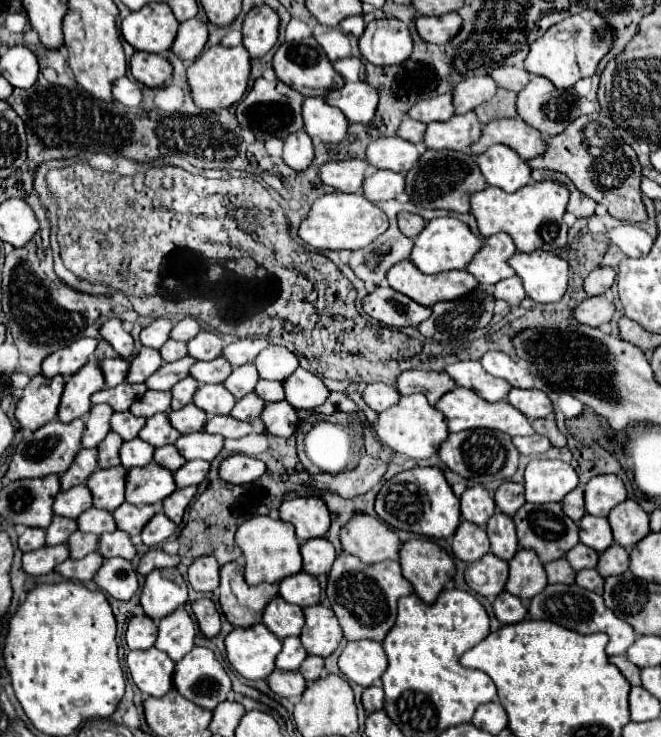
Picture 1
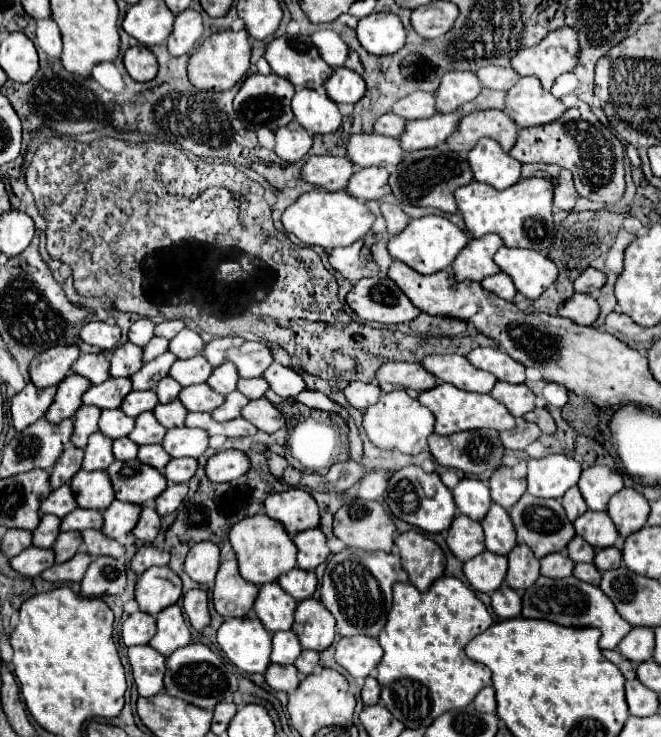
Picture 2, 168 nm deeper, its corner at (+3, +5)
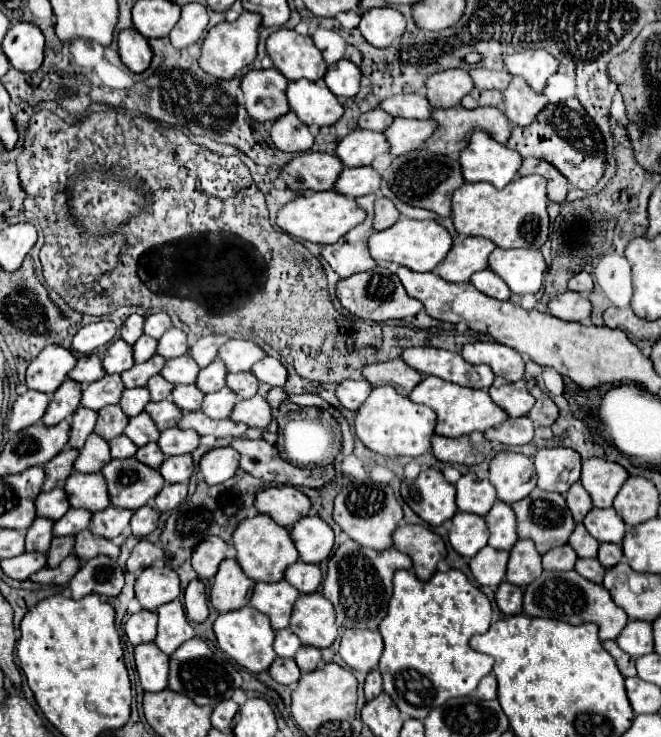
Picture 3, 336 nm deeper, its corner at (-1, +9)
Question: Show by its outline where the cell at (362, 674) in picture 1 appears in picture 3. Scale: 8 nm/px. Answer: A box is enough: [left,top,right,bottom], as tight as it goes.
[340,630,384,672]

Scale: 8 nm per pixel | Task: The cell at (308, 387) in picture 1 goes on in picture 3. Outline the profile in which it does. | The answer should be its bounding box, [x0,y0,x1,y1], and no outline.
[252,356,288,386]

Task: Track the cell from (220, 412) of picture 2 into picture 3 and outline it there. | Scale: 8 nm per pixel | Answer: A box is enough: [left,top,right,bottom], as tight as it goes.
[202,388,238,418]

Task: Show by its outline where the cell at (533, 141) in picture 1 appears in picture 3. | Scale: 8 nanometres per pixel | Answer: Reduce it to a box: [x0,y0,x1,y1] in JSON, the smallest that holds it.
[424,106,512,154]

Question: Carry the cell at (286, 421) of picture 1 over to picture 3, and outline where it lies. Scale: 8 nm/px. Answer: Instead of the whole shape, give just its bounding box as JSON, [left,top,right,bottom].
[230,394,272,428]

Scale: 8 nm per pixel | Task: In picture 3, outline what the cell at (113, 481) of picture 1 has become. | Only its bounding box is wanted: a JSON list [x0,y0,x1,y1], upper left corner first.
[66,472,110,512]

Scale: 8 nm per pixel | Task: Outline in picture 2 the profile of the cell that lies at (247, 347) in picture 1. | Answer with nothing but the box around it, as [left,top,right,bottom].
[202,336,244,366]

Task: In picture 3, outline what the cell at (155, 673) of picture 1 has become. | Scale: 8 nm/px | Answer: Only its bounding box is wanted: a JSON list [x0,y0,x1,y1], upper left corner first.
[134,644,168,692]

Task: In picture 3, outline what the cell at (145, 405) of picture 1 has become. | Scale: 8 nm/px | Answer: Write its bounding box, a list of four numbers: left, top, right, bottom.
[120,388,150,416]

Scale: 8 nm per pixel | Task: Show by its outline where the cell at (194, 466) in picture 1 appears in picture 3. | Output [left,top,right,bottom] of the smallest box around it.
[160,454,194,484]

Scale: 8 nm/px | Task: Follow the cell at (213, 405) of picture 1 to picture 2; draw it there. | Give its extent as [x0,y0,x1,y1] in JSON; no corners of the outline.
[178,384,224,412]

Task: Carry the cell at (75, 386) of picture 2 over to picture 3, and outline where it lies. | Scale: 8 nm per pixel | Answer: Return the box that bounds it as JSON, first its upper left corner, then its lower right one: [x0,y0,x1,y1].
[42,380,82,426]

